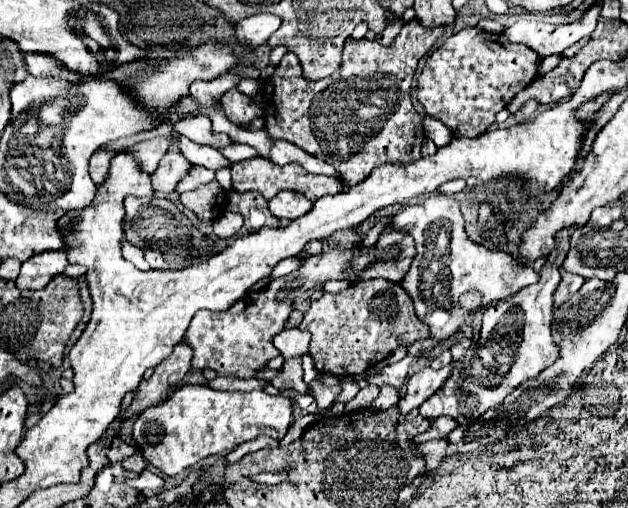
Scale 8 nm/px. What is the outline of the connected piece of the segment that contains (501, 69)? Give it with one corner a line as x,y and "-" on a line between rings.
464,28
440,44
426,60
418,78
418,100
428,116
444,122
454,136
482,134
494,116
538,76
542,56
532,48
512,44
504,34

